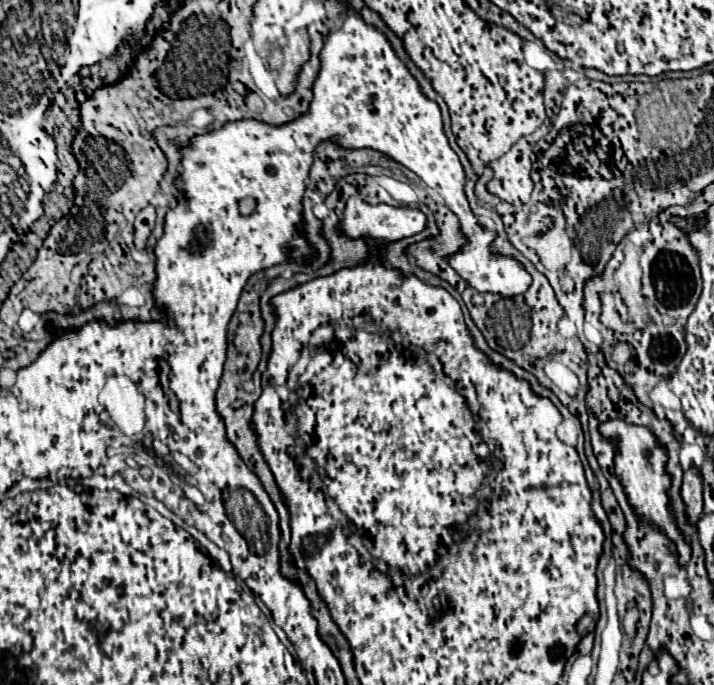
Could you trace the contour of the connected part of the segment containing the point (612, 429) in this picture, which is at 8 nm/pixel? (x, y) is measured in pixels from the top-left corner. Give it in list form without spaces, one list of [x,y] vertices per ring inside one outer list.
[[[611,420],[601,424],[601,434],[603,436],[615,436],[619,444],[619,454],[615,456],[615,472],[627,492],[627,498],[631,506],[635,508],[635,514],[655,522],[677,546],[679,552],[679,562],[685,566],[691,558],[691,544],[685,540],[681,530],[677,528],[677,520],[671,512],[671,498],[669,498],[669,488],[671,488],[671,476],[667,472],[667,448],[659,444],[655,434],[649,428],[643,426],[631,426],[625,424],[623,420]]]

